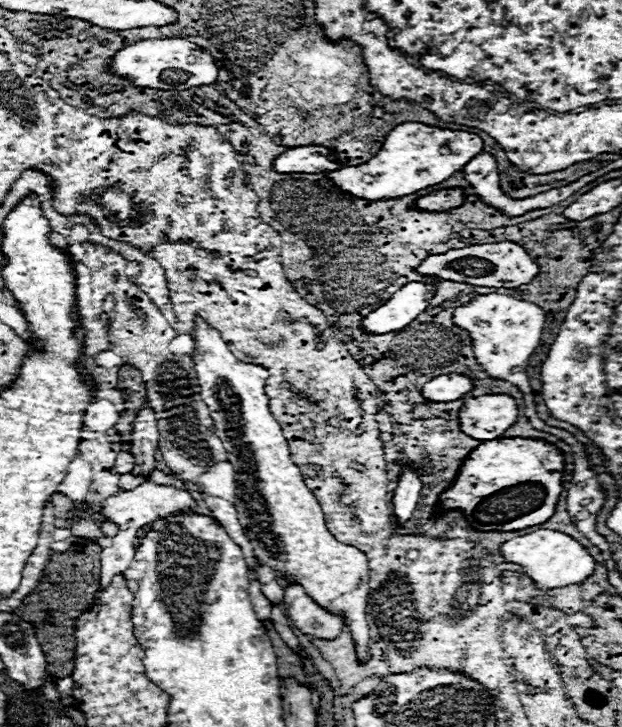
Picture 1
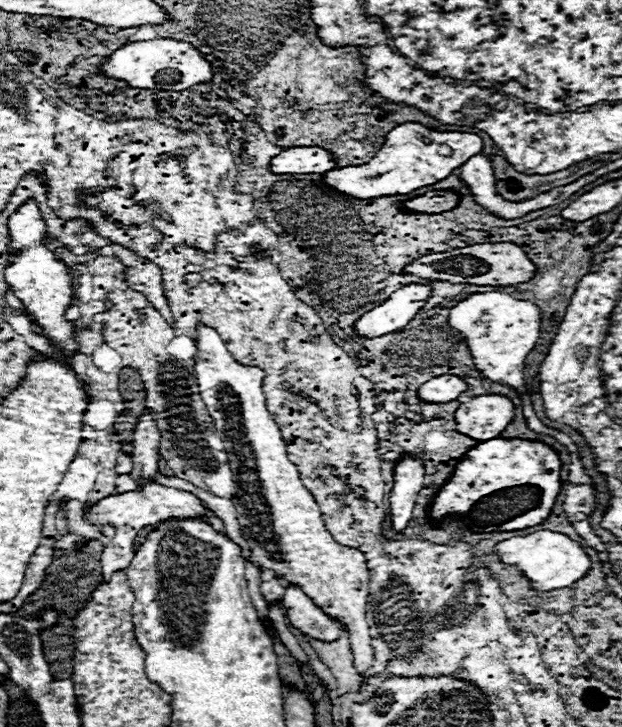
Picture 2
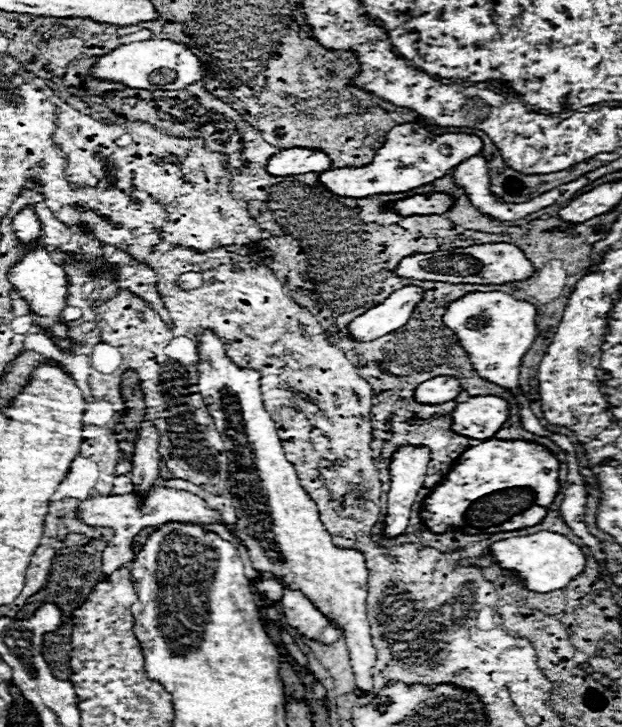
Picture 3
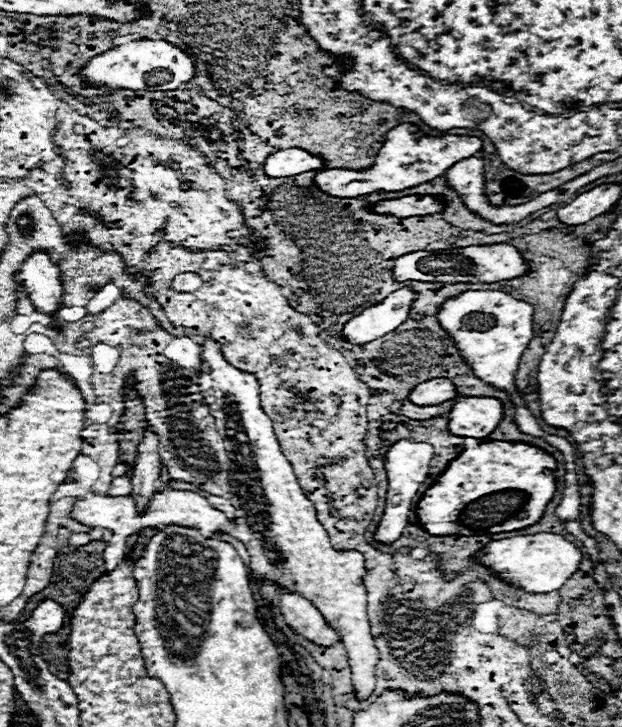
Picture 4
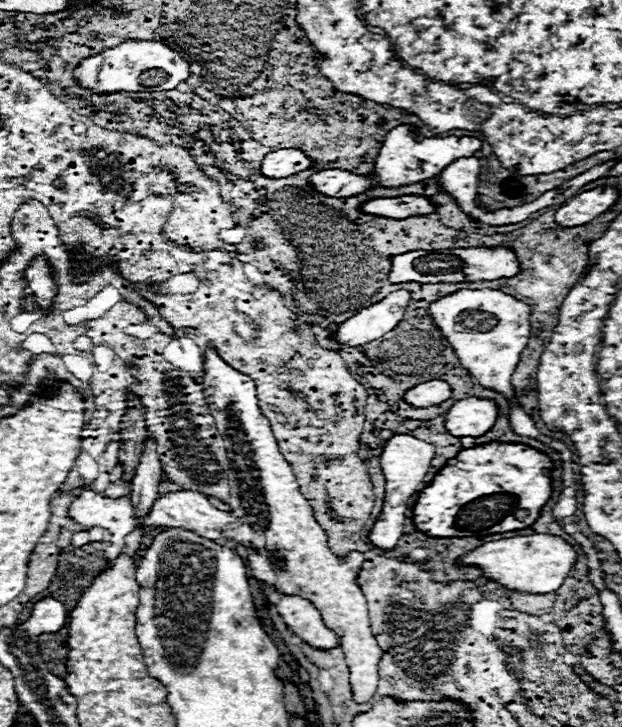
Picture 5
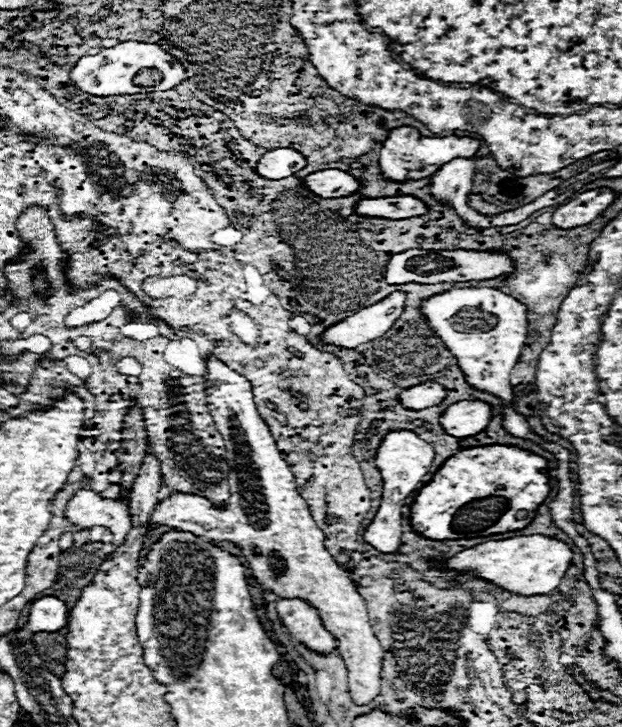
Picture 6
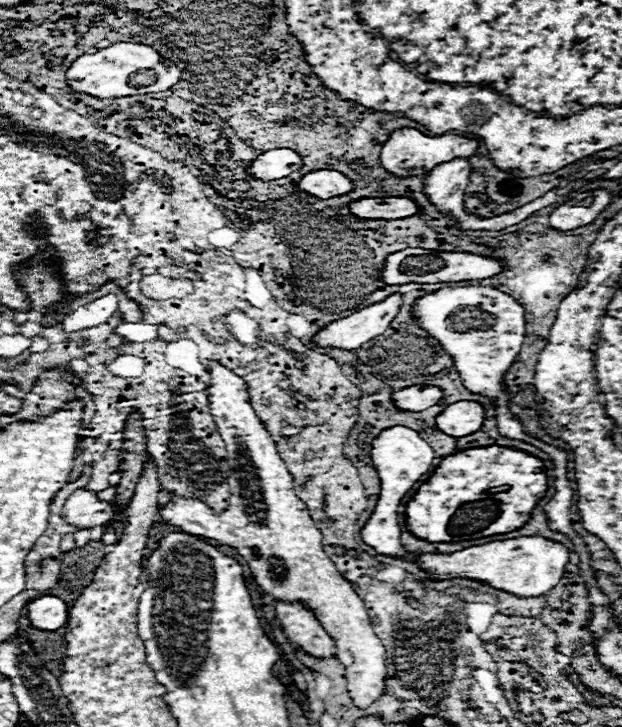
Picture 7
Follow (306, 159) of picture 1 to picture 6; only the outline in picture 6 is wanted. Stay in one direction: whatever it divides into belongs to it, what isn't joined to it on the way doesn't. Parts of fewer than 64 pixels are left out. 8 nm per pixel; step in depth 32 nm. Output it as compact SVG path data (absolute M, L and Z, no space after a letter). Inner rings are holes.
M274 148L268 150L260 160L256 162L256 174L266 180L280 180L286 176L296 174L306 166L306 160L300 158L300 152L290 148Z

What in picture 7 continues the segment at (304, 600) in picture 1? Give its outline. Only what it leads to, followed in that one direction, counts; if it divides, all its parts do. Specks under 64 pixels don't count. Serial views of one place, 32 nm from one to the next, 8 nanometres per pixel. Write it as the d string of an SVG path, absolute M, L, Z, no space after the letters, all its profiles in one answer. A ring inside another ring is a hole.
M278 602L274 612L276 620L282 626L282 632L294 648L300 648L302 652L320 660L326 660L334 654L334 640L320 626L316 616L300 602Z

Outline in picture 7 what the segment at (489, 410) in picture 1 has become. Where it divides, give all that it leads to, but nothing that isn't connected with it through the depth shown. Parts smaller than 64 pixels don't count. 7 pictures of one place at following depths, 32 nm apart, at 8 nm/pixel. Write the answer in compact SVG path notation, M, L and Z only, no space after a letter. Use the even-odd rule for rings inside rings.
M456 402L436 416L436 428L448 436L468 436L484 424L484 408L476 402Z

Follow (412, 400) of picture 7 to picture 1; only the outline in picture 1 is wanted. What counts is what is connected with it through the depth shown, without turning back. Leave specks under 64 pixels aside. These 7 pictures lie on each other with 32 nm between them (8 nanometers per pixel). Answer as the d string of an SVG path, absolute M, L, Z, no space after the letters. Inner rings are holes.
M442 374L422 386L422 396L430 402L452 402L472 390L470 378L462 374Z

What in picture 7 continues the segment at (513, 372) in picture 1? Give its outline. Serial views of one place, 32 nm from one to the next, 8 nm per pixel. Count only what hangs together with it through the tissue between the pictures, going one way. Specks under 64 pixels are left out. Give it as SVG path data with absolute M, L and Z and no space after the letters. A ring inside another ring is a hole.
M488 286L442 288L418 298L414 310L418 314L418 326L428 328L426 332L452 356L460 380L470 392L486 396L504 392L504 372L518 356L526 338L524 308L512 296Z

